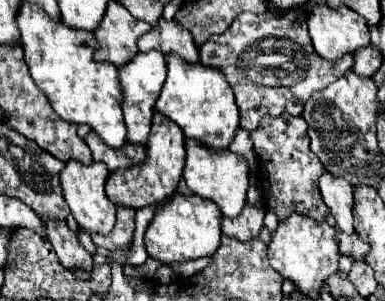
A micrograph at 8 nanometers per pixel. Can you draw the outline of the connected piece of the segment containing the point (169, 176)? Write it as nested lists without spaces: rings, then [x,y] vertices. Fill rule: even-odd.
[[[155,112],[151,134],[147,140],[147,160],[141,162],[141,166],[131,166],[129,170],[119,170],[119,174],[111,174],[109,182],[105,184],[107,198],[115,206],[129,206],[133,210],[151,204],[163,204],[175,194],[177,184],[183,176],[183,168],[185,168],[185,136],[175,122]]]

